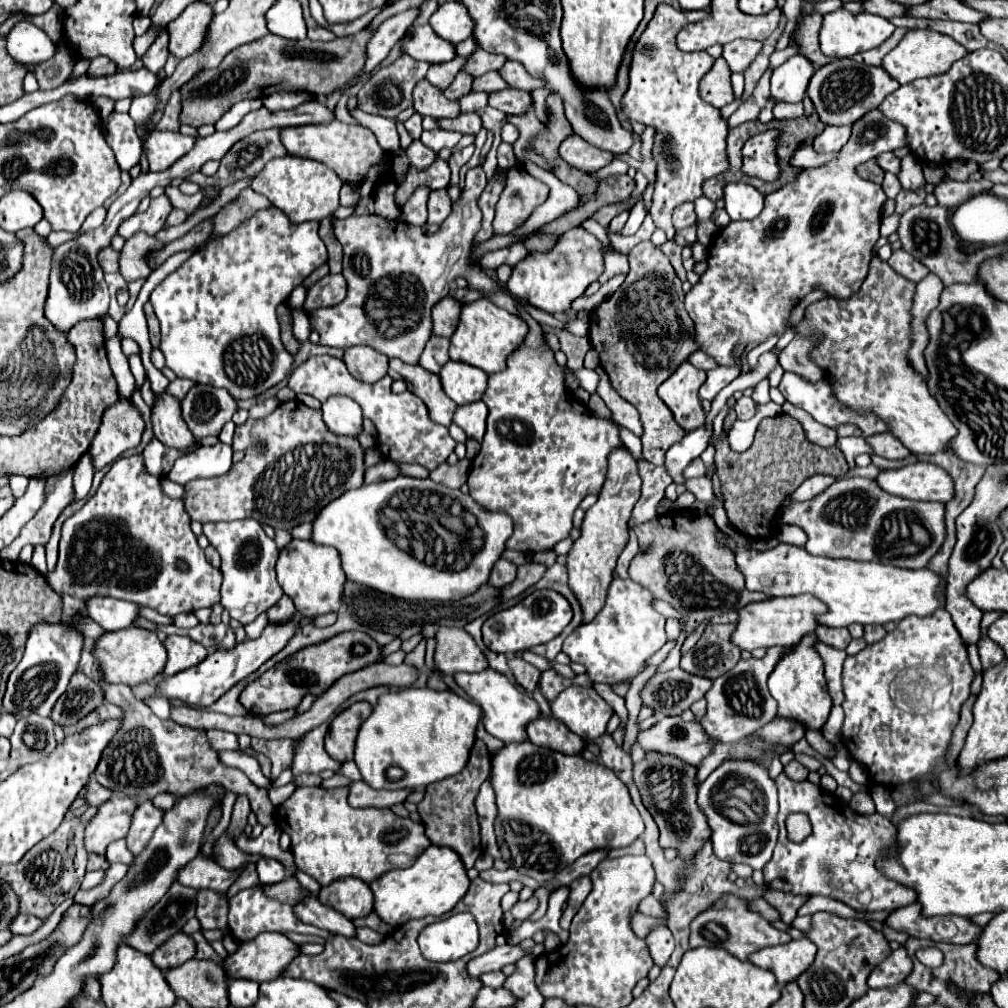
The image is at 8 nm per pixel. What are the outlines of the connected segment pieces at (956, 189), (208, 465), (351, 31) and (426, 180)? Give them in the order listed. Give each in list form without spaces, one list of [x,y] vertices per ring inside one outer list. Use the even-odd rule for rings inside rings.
[[[943,179],[933,195],[937,197],[939,205],[943,207],[959,207],[963,201],[979,195],[979,193],[985,193],[985,191],[991,191],[993,183],[989,179],[981,179],[981,181],[951,181],[951,179]]]
[[[217,443],[213,447],[197,447],[193,453],[179,457],[165,477],[179,485],[201,477],[219,477],[229,471],[231,457],[231,445],[225,443]]]
[[[384,4],[381,7],[372,9],[362,17],[356,19],[355,21],[345,23],[345,24],[336,24],[329,26],[329,29],[335,33],[337,37],[346,37],[355,35],[362,29],[364,29],[371,21],[372,19],[378,15],[380,12],[382,12],[384,9],[387,8],[387,5]]]
[[[439,157],[425,171],[417,171],[415,167],[409,167],[409,173],[407,173],[405,183],[401,183],[399,189],[397,189],[397,205],[403,205],[419,185],[427,185],[431,189],[447,187],[449,185],[449,179],[451,179],[449,165],[447,165],[447,161],[443,161]]]

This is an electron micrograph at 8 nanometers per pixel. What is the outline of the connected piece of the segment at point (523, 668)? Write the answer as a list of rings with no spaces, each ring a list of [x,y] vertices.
[[[511,657],[509,659],[509,667],[517,679],[517,683],[527,691],[527,693],[533,693],[537,683],[539,683],[539,677],[541,677],[541,671],[537,667],[533,667],[531,663],[523,661],[521,657]]]

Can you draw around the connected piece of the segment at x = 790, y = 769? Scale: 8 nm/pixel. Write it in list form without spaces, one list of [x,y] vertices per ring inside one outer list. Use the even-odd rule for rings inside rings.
[[[791,761],[791,763],[785,767],[785,773],[787,773],[787,777],[791,777],[793,781],[805,781],[807,775],[809,775],[809,771],[807,771],[801,763],[797,763],[797,761]]]

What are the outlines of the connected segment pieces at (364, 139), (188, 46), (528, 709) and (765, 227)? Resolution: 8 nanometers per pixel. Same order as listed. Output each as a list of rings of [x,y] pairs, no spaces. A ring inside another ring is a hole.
[[[337,119],[331,123],[321,123],[321,125],[287,127],[287,129],[281,129],[281,137],[283,137],[283,147],[287,149],[287,153],[325,163],[335,173],[339,173],[339,177],[345,183],[361,183],[367,177],[369,167],[377,165],[379,159],[385,155],[385,151],[377,145],[371,129],[361,125],[345,125]]]
[[[195,1],[191,5],[187,5],[187,9],[167,25],[167,33],[169,33],[169,51],[179,57],[185,59],[189,55],[193,55],[203,41],[203,31],[207,29],[207,25],[211,23],[211,5],[203,3],[203,1]]]
[[[491,667],[479,671],[479,673],[455,673],[453,679],[477,705],[481,705],[483,725],[485,725],[487,733],[491,733],[493,737],[497,737],[505,743],[511,743],[511,741],[519,743],[519,741],[527,739],[525,725],[539,717],[539,705],[535,703],[533,697],[519,691],[513,683],[509,683],[509,679],[505,675],[501,675],[499,671],[495,671]]]
[[[879,109],[869,111],[853,123],[851,137],[835,159],[815,169],[803,169],[793,183],[767,195],[765,207],[755,219],[733,221],[719,231],[713,247],[709,247],[707,271],[685,297],[685,307],[695,323],[695,339],[703,351],[715,357],[719,365],[733,365],[737,361],[731,351],[737,343],[763,343],[773,333],[781,335],[793,307],[813,289],[823,289],[837,299],[847,299],[861,289],[869,271],[871,249],[879,239],[879,209],[887,197],[881,185],[859,179],[857,165],[905,145],[907,137],[899,123],[887,121]]]

